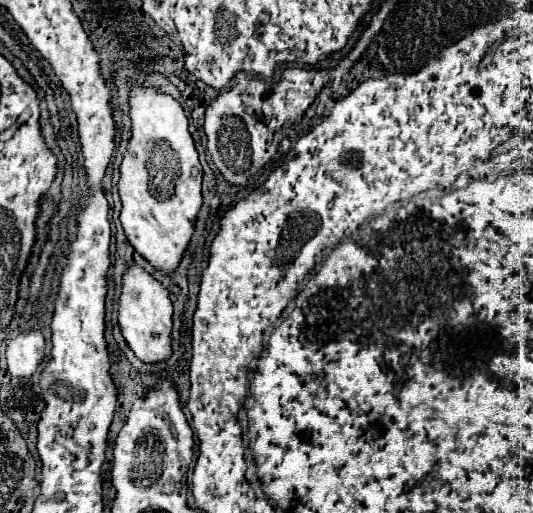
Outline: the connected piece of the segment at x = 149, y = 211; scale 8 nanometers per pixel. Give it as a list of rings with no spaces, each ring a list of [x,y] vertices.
[[[132,85],[130,91],[130,117],[132,117],[132,141],[128,153],[120,165],[120,199],[122,213],[120,221],[130,245],[162,275],[172,275],[188,249],[190,237],[194,235],[194,223],[202,207],[202,165],[198,161],[198,151],[194,139],[188,131],[188,119],[176,99],[158,93],[154,89],[144,89]]]

